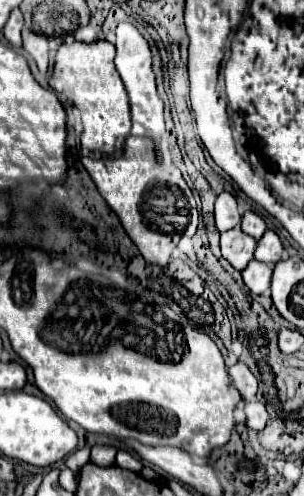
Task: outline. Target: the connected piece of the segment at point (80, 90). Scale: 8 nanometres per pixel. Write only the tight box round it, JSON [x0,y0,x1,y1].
[48,39,130,153]

